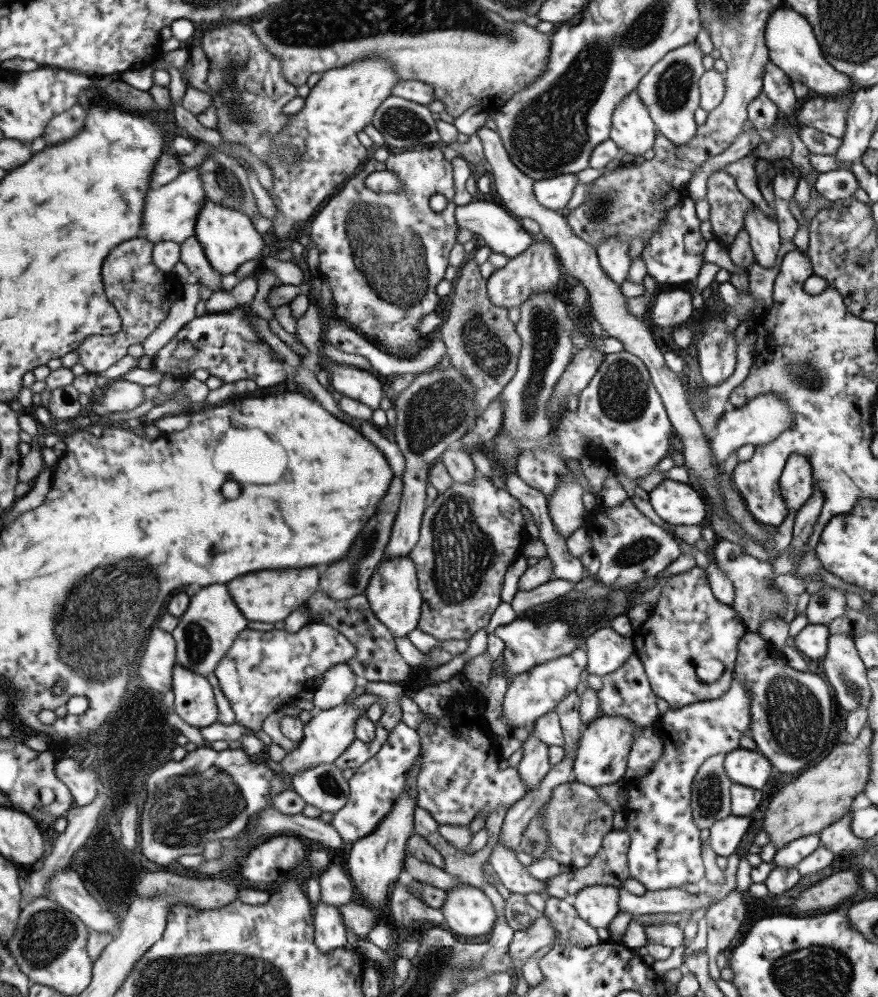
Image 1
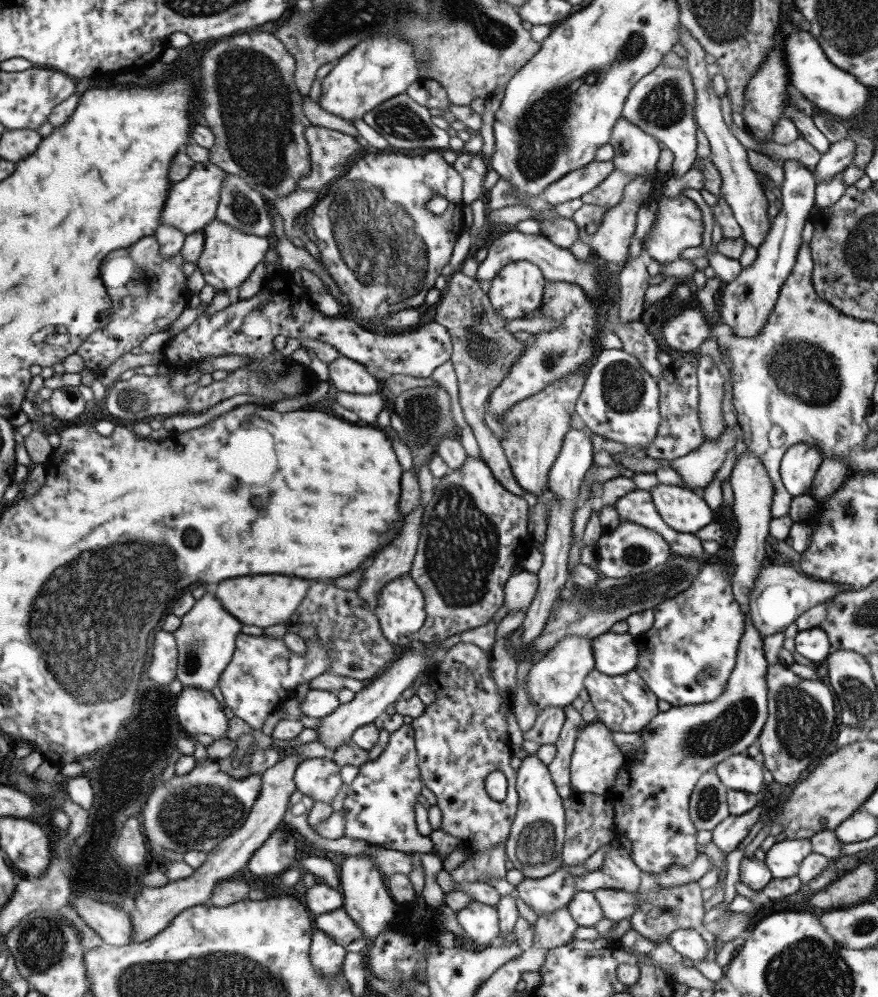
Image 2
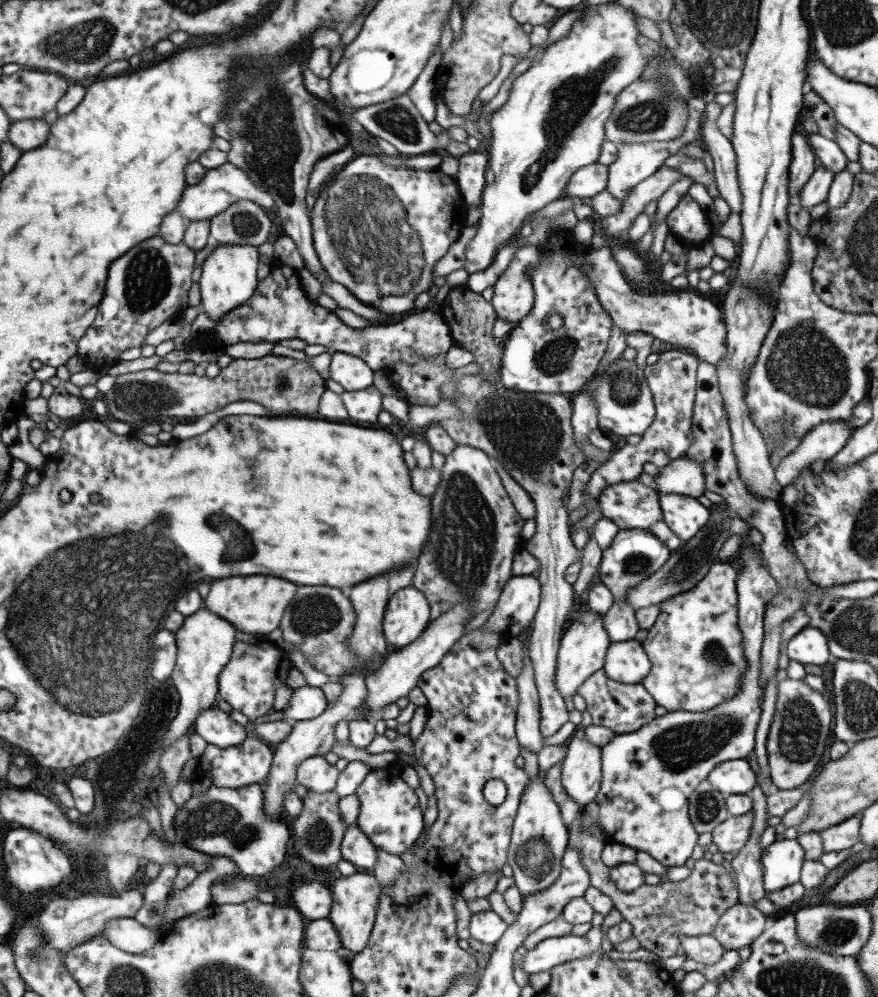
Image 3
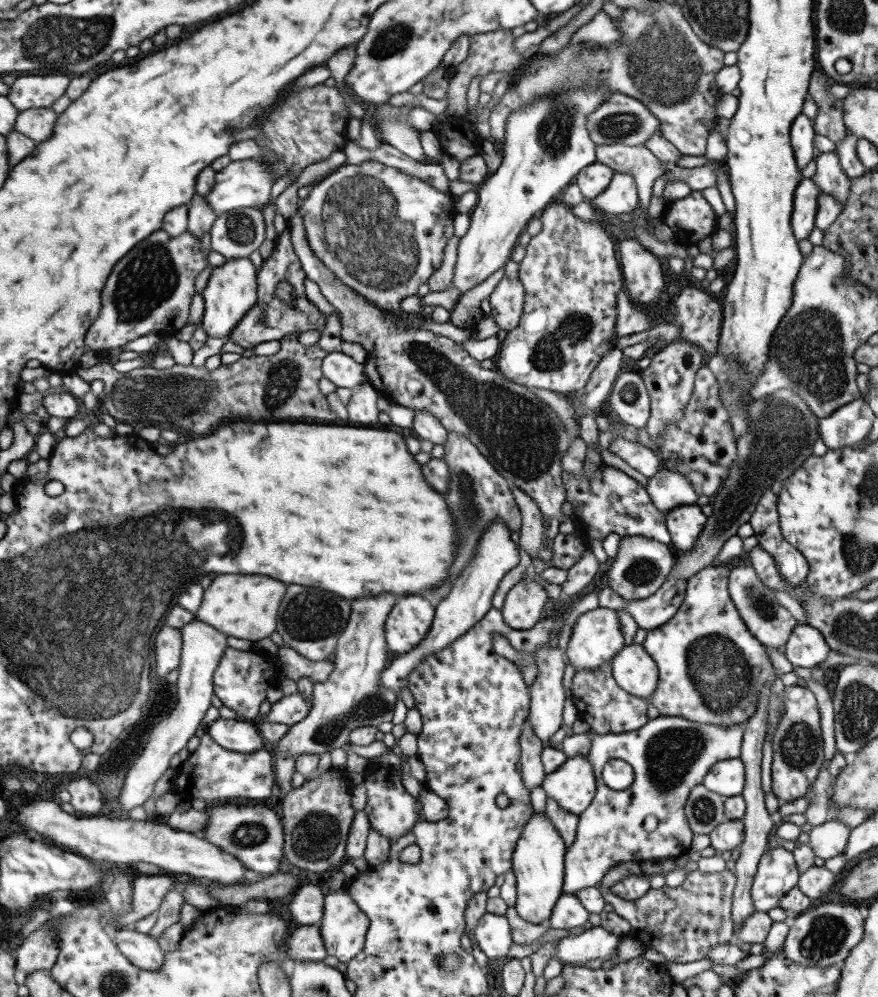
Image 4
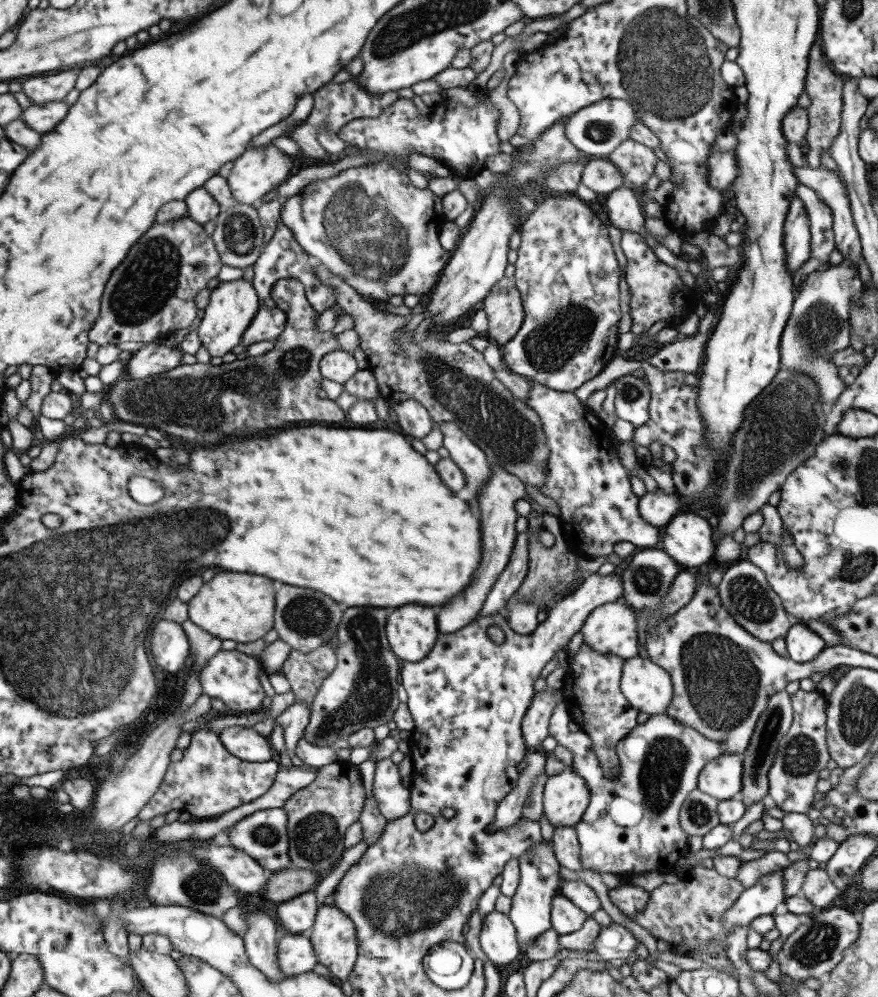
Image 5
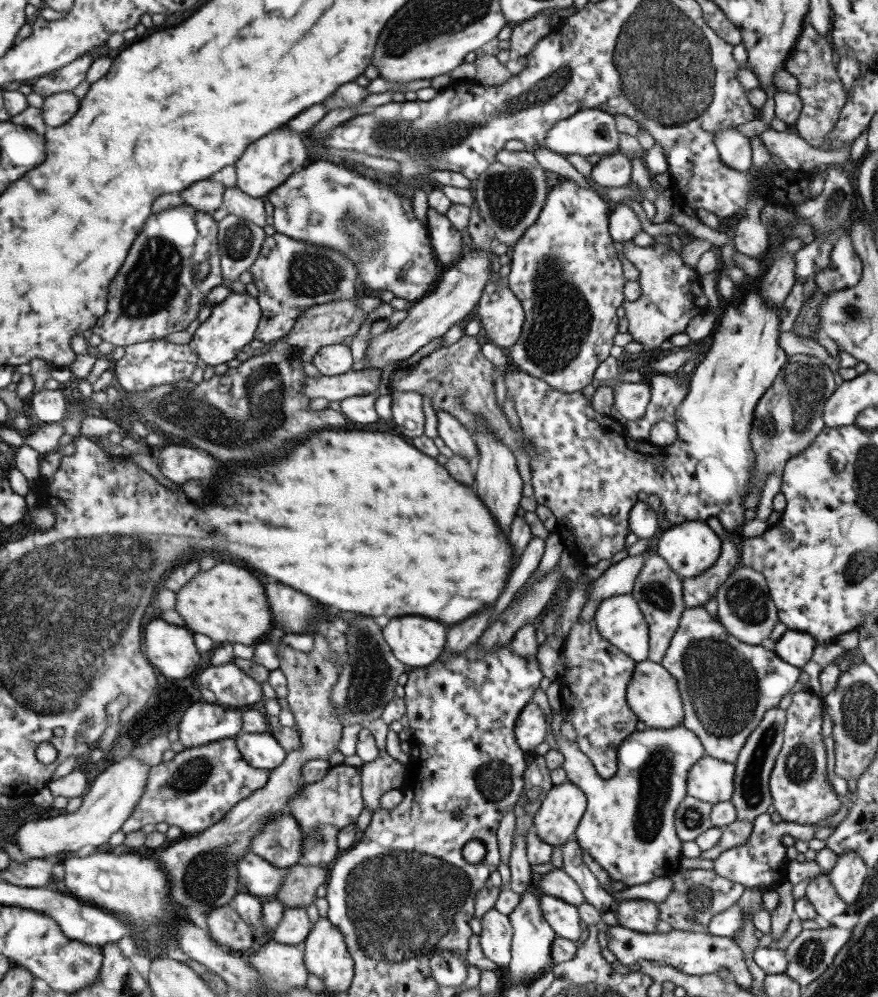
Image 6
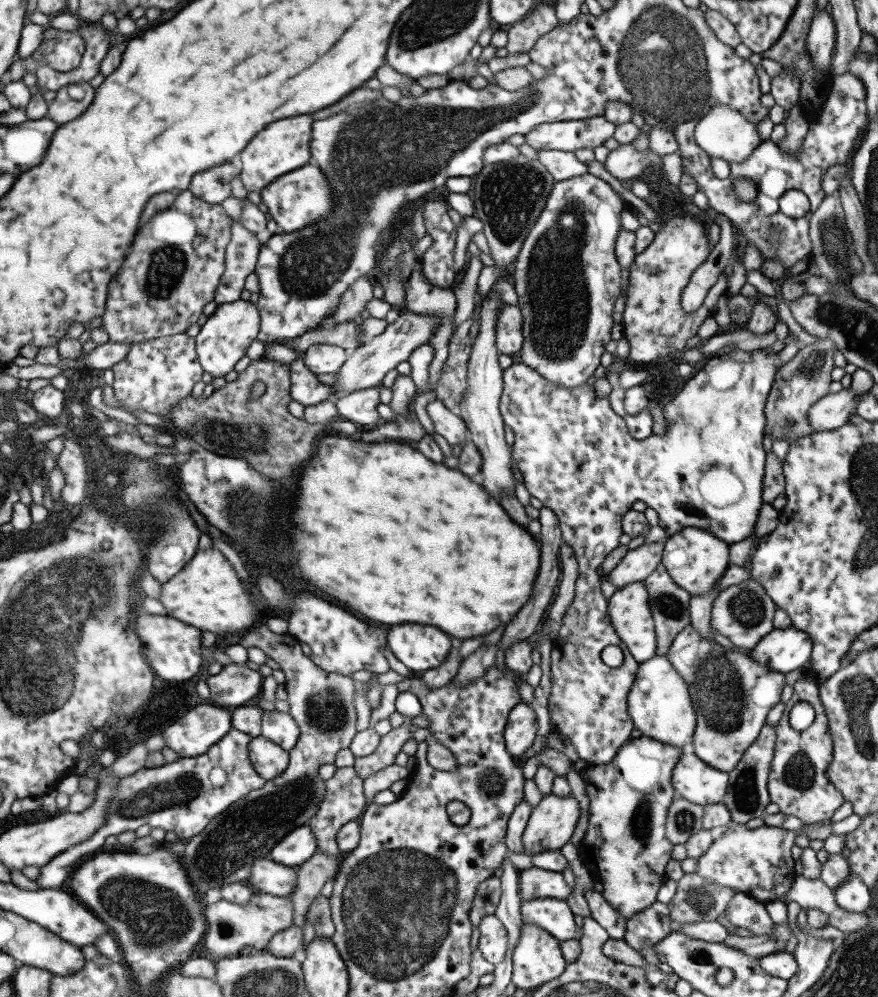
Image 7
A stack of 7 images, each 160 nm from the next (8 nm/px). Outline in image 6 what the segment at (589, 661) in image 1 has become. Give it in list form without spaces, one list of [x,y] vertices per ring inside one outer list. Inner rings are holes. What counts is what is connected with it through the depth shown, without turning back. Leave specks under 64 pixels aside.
[[[644,661],[635,663],[631,680],[625,690],[626,703],[645,728],[670,729],[682,724],[683,709],[676,681],[659,663]]]

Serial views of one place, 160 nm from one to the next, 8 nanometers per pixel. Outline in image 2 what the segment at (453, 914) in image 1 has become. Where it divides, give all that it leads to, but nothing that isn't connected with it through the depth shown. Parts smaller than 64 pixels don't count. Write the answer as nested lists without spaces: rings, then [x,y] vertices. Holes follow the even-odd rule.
[[[471,901],[455,912],[459,928],[467,934],[473,947],[493,945],[498,936],[498,914],[494,906]]]

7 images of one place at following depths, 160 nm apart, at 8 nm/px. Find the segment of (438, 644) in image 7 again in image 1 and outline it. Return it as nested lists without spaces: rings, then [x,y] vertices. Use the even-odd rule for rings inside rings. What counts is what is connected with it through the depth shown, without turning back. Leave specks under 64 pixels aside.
[[[407,556],[387,559],[383,564],[378,564],[364,592],[371,613],[394,638],[405,637],[416,627],[420,618],[421,597],[413,562]]]

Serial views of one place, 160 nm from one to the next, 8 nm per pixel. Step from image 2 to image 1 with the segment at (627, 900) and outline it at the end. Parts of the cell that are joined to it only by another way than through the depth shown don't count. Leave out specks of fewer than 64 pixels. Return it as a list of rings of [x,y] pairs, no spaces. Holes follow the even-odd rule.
[[[619,887],[617,904],[619,911],[628,912],[635,917],[641,914],[657,914],[657,912],[663,912],[663,914],[691,913],[706,906],[709,901],[699,892],[689,894],[682,887],[645,891],[640,896],[633,895]]]

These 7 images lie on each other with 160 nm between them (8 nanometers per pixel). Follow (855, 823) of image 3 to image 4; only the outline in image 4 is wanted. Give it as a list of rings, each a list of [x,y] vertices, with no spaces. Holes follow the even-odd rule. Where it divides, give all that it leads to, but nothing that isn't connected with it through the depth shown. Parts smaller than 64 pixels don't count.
[[[829,819],[808,831],[808,843],[817,858],[827,860],[842,854],[851,828],[843,822]]]

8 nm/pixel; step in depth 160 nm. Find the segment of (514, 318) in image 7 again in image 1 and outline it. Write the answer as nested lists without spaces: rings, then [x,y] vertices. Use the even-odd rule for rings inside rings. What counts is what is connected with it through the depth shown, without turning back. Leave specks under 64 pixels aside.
[[[535,237],[535,242],[530,244],[525,251],[510,258],[506,264],[495,269],[486,279],[487,298],[495,305],[503,308],[519,306],[533,293],[540,293],[543,289],[549,290],[559,280],[558,260],[554,255],[552,244],[542,237]]]

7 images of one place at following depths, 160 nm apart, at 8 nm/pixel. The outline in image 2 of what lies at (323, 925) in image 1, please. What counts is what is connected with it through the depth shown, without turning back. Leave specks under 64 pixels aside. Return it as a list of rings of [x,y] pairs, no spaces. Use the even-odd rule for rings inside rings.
[[[313,929],[310,947],[309,960],[315,970],[321,971],[324,977],[334,977],[341,969],[343,956],[346,953],[344,946],[336,945],[322,930]]]

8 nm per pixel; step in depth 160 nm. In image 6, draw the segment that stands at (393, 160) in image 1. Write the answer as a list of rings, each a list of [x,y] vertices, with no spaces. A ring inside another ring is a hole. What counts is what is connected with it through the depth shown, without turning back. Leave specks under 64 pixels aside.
[[[313,159],[309,165],[293,172],[284,182],[267,193],[273,207],[271,222],[275,233],[284,234],[307,245],[320,245],[340,252],[356,268],[357,285],[372,294],[389,290],[394,297],[417,302],[431,294],[441,268],[430,245],[426,225],[413,213],[412,198],[393,183],[362,177],[335,161]]]

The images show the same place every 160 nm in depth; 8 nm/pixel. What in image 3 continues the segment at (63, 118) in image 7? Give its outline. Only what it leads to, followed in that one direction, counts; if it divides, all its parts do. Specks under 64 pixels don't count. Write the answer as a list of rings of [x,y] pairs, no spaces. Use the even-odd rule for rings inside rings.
[[[27,119],[13,122],[8,140],[23,151],[33,151],[47,142],[52,125],[43,119]]]

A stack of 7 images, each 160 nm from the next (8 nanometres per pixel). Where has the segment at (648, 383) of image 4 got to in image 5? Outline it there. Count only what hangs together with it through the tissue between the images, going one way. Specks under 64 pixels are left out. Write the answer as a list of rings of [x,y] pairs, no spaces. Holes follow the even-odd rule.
[[[707,306],[705,316],[698,321],[697,334],[686,337],[679,342],[664,345],[657,354],[649,358],[648,363],[662,372],[695,373],[700,367],[701,356],[704,351],[704,339],[713,328],[713,308]]]

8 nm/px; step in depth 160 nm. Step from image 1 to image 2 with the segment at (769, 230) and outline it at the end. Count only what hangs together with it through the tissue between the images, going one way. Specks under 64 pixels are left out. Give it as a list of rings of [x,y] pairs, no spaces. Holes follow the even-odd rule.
[[[679,24],[676,27],[680,36],[680,44],[684,46],[687,52],[685,58],[686,69],[690,73],[689,76],[694,87],[694,122],[707,138],[710,147],[710,160],[720,174],[719,196],[725,200],[731,210],[731,215],[734,216],[740,226],[740,236],[744,238],[744,242],[747,242],[753,248],[759,248],[770,227],[770,219],[767,219],[766,214],[768,202],[761,186],[758,184],[756,172],[751,170],[747,163],[747,151],[743,149],[743,146],[732,136],[723,123],[719,106],[720,98],[715,95],[712,82],[706,75],[711,69],[707,67],[704,61],[704,50],[685,27]]]

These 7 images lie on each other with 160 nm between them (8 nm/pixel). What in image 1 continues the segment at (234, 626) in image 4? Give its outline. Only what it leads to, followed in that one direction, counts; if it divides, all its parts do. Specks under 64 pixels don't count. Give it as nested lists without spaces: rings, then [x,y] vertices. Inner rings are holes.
[[[291,568],[291,570],[259,570],[233,578],[227,584],[229,596],[233,598],[239,612],[250,622],[281,622],[297,606],[301,606],[317,590],[317,570],[315,568]]]

